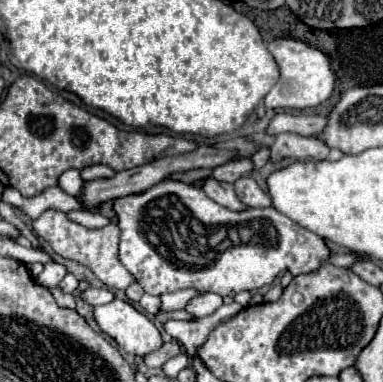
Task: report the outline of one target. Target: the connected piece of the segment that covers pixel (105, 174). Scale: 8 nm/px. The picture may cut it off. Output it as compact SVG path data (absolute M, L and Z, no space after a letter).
M92 165L92 167L86 167L80 171L82 173L82 179L84 181L94 181L94 179L108 179L108 177L114 177L114 169L112 167L106 167L106 165Z

